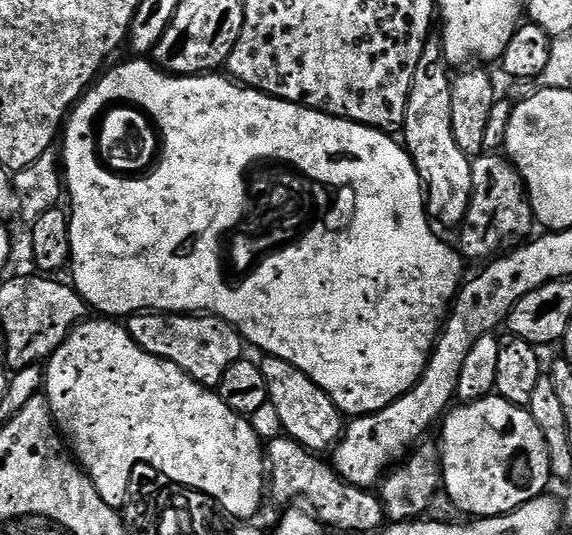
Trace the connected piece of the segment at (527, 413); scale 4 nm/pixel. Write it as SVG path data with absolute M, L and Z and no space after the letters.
M488 396L478 398L475 402L456 405L442 419L442 426L443 481L441 486L445 493L457 503L464 515L492 518L498 514L508 514L521 504L540 497L546 491L543 489L546 488L547 482L552 481L547 445L541 436L541 428L537 428L533 420L530 409L498 396Z

